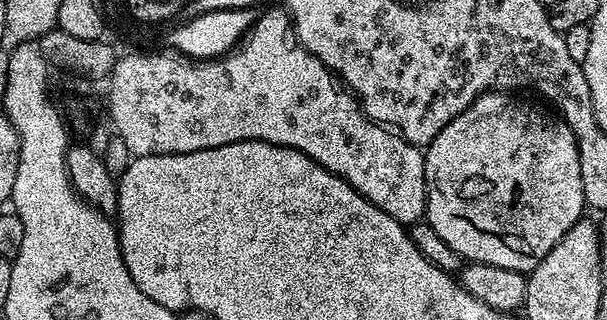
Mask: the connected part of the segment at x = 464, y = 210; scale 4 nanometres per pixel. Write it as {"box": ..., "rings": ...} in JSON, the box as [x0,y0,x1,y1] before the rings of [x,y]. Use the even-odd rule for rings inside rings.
{"box":[424,89,587,273],"rings":[[[496,89],[485,92],[424,148],[425,219],[469,263],[528,273],[583,218],[587,204],[575,133],[556,114],[548,115],[513,95]]]}

